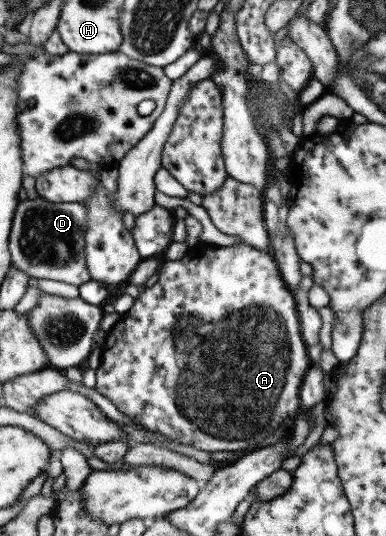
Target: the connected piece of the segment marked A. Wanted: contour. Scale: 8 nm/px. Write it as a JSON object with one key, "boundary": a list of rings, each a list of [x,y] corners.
{"boundary":[[[200,241],[188,248],[179,260],[165,261],[160,269],[159,279],[151,288],[145,288],[135,299],[133,306],[120,320],[107,331],[103,344],[102,360],[96,370],[95,390],[111,400],[116,409],[125,414],[133,423],[166,435],[179,444],[190,445],[195,449],[213,451],[240,451],[253,449],[256,443],[269,437],[283,422],[292,422],[300,409],[300,389],[307,370],[314,364],[309,358],[308,346],[300,330],[300,315],[296,299],[288,285],[281,278],[277,263],[271,251],[255,249],[245,243],[229,247],[210,245]]]}

